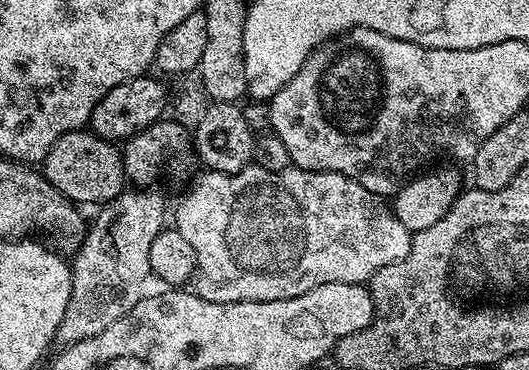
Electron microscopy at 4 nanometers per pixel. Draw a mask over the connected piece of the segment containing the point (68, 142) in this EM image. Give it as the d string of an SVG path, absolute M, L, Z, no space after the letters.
M90 129L70 131L60 137L43 158L41 174L49 181L49 185L53 185L53 189L60 191L76 205L102 205L116 199L125 190L120 148L112 140L102 139Z

